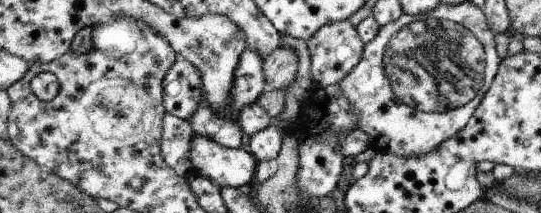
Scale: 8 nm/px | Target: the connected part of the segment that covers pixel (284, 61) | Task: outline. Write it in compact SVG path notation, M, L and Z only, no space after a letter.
M280 46L264 60L266 91L286 89L296 79L299 56L293 48Z

